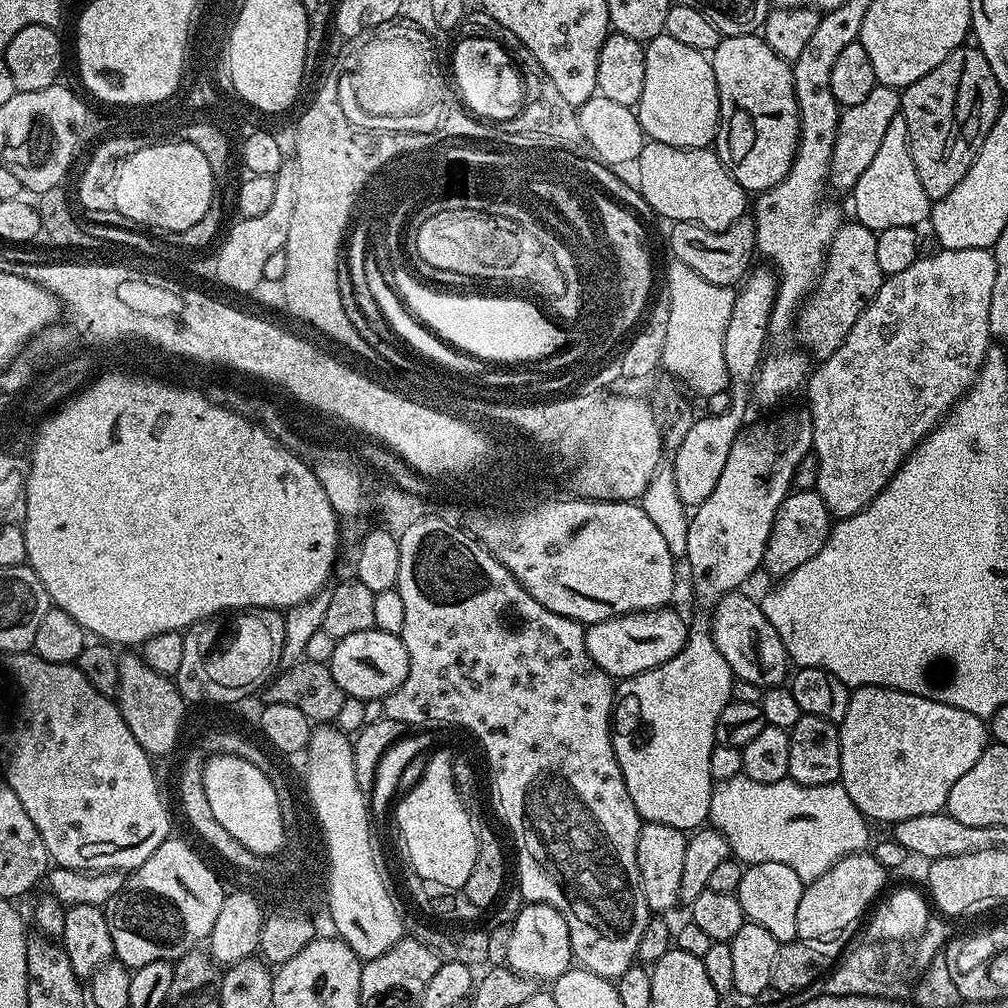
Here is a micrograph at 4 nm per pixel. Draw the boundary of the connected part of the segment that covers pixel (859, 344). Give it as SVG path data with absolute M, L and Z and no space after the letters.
M989 249L982 250L936 250L933 256L921 255L902 274L894 274L885 279L884 285L874 294L874 298L862 310L858 322L854 322L854 330L846 334L846 342L834 350L826 359L815 365L814 371L806 381L808 404L806 411L812 416L812 452L818 461L818 476L814 489L826 502L828 511L833 517L843 518L858 514L872 499L888 485L890 478L903 466L904 459L935 430L952 411L952 405L957 404L972 387L984 364L984 356L993 339L990 334L990 294L994 294L994 274L996 273L996 258Z

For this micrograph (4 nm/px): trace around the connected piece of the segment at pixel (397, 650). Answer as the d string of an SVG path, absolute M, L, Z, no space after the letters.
M375 627L337 640L330 667L334 682L342 686L345 697L353 696L365 702L380 702L385 696L398 690L402 682L406 682L408 651L399 636L386 634Z

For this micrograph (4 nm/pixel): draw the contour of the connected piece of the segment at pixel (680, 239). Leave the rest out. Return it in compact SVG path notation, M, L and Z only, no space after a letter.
M746 214L730 222L730 226L726 226L726 230L721 232L706 230L700 224L681 220L675 221L669 228L672 229L669 232L667 229L666 240L668 236L668 244L674 254L672 256L686 266L690 266L695 273L700 274L708 282L722 287L736 286L753 267L752 256L754 257L756 252L756 223L752 221L751 215Z

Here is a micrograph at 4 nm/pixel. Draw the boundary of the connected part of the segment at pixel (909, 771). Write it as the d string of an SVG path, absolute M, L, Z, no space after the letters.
M867 684L849 695L846 714L838 727L842 754L839 783L844 785L846 794L850 794L850 802L858 806L865 818L872 822L881 820L886 826L919 815L944 812L950 786L954 786L954 782L982 758L990 743L989 729L981 717L958 710L958 706L946 706L902 690L879 688L877 684Z

